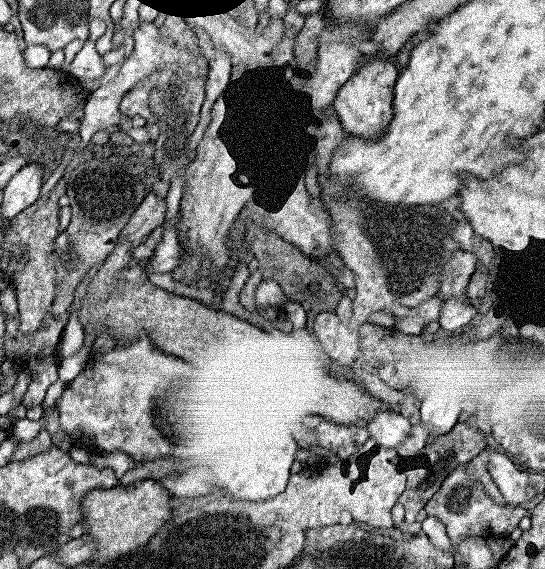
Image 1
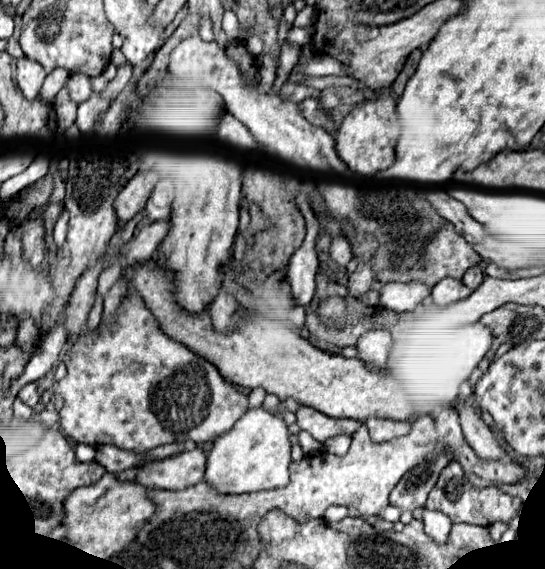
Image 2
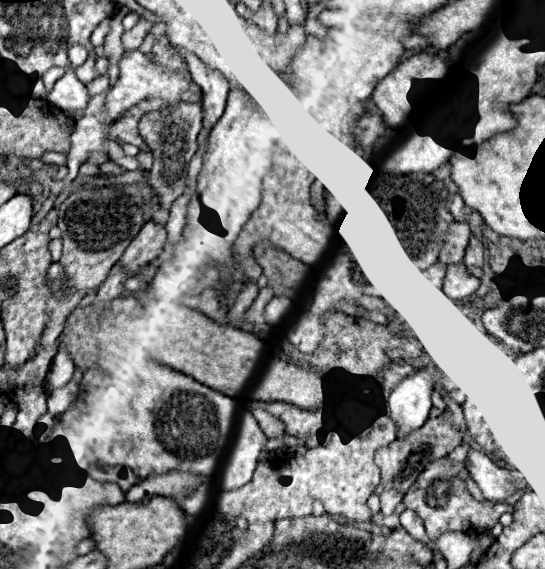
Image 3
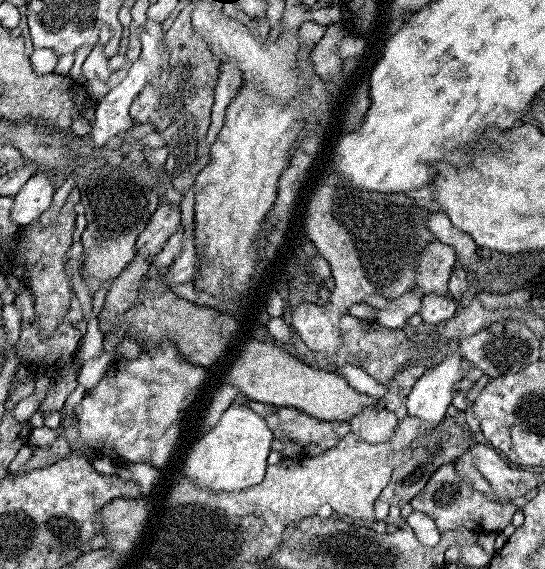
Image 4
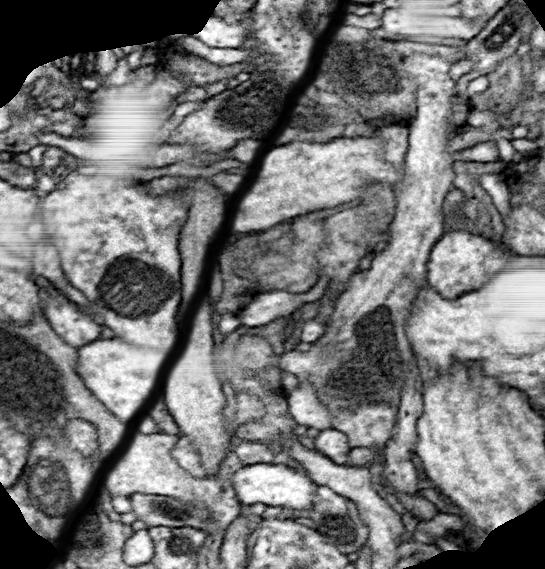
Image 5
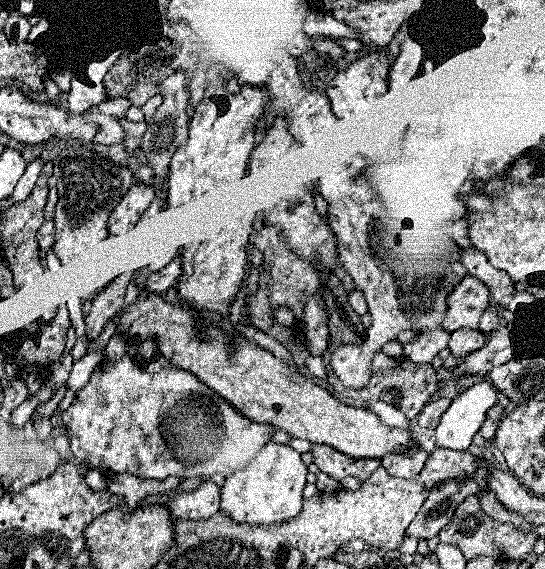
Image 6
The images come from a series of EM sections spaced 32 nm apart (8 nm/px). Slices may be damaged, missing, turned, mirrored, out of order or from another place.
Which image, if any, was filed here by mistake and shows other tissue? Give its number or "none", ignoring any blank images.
none

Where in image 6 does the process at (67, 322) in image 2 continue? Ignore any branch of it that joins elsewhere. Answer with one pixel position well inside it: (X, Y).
(107, 304)

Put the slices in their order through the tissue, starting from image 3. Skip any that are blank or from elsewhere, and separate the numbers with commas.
3, 1, 4, 6, 5, 2

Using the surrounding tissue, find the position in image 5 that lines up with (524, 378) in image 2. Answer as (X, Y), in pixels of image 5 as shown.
(298, 554)

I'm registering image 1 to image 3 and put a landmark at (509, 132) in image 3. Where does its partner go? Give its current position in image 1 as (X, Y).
(521, 165)

